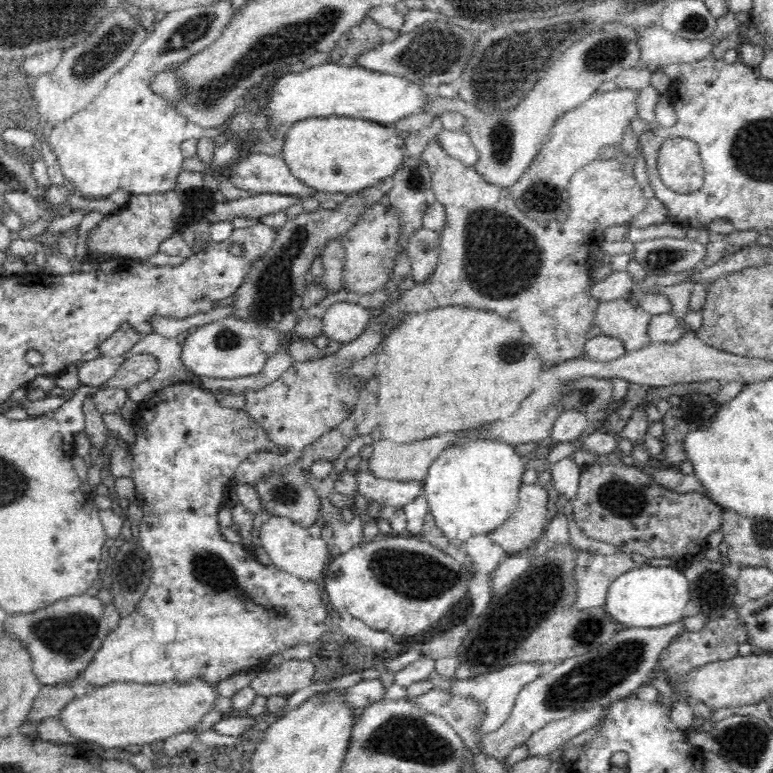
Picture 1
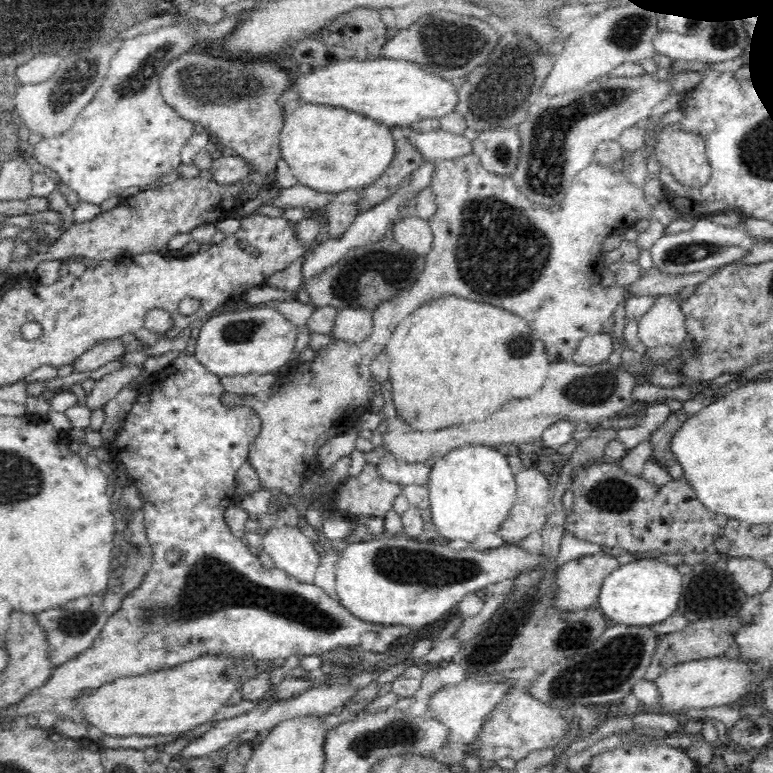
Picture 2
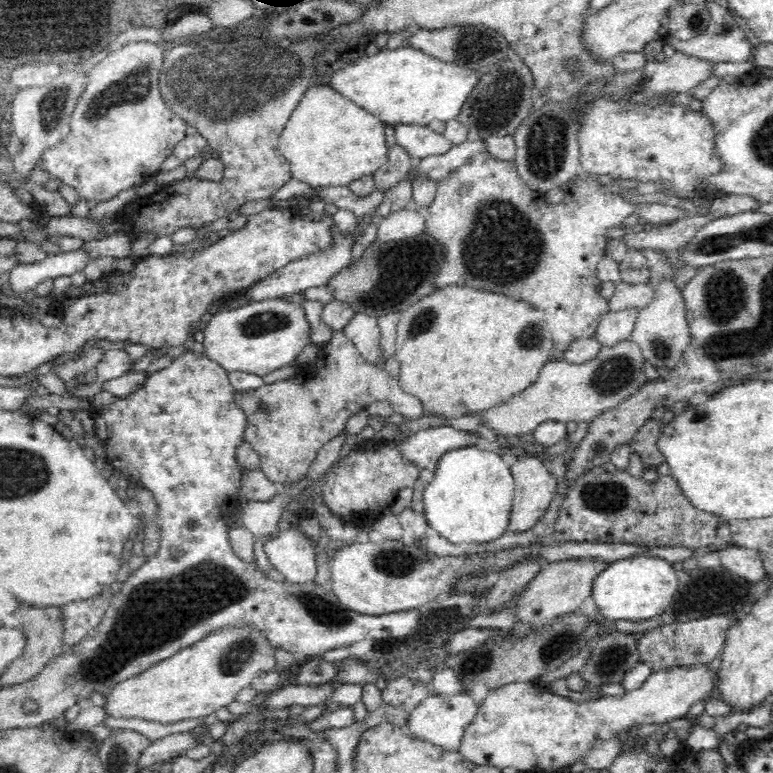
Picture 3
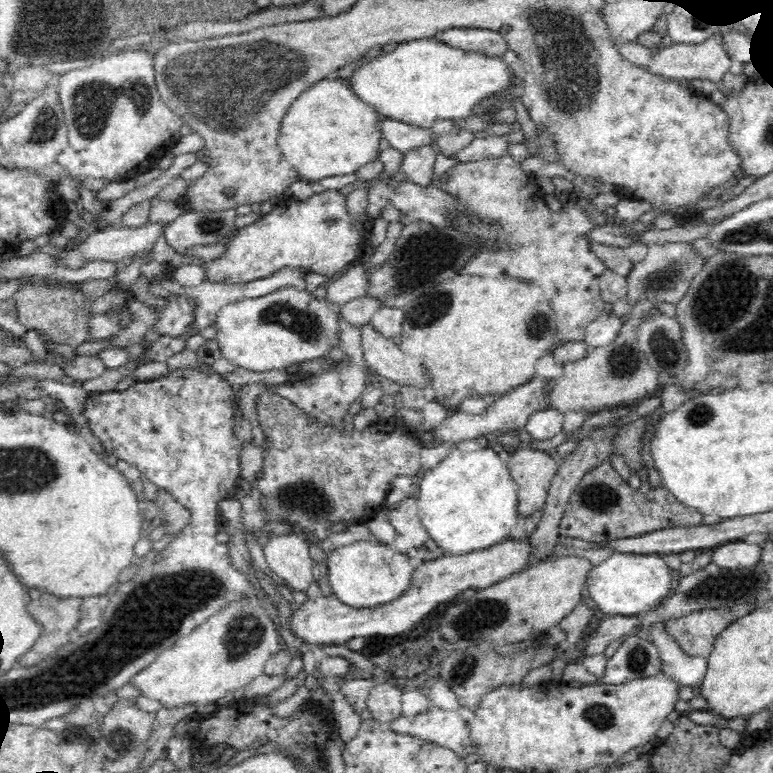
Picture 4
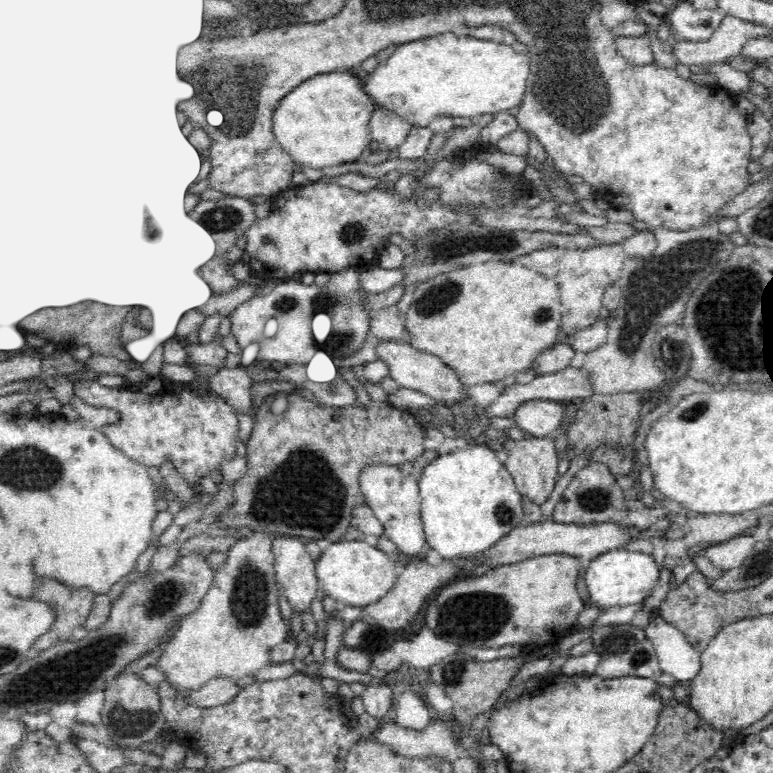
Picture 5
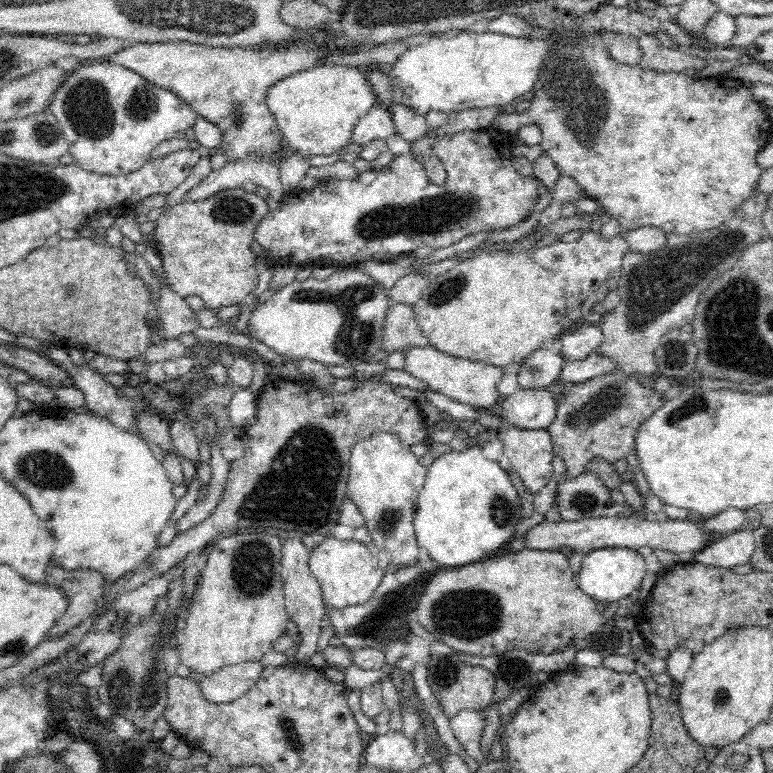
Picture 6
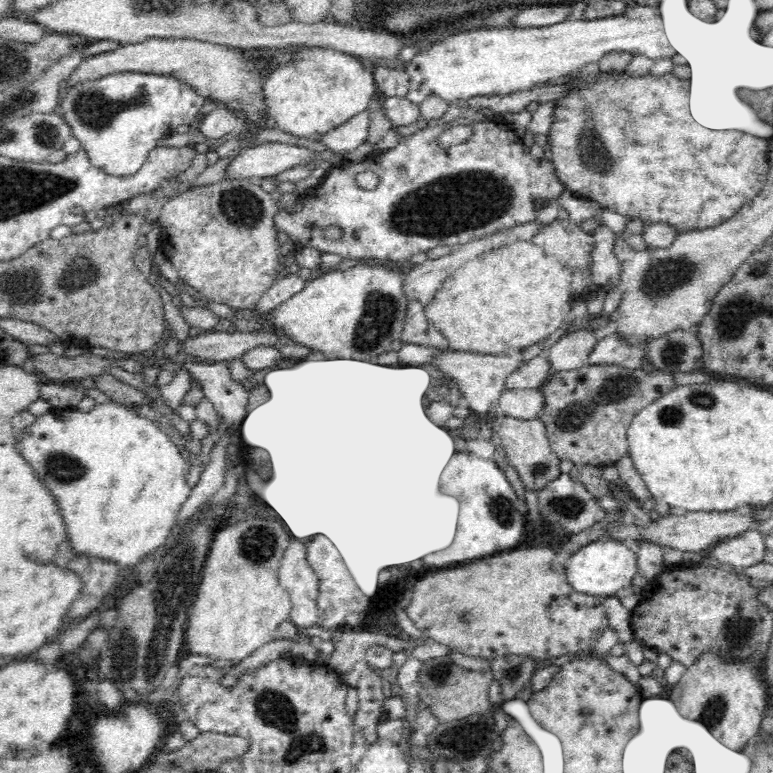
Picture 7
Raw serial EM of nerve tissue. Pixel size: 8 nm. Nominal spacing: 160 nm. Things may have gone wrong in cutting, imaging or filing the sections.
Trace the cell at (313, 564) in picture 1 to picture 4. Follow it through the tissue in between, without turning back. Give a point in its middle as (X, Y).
(289, 556)

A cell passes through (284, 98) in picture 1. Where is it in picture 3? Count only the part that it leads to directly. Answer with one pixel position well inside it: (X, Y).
(403, 86)

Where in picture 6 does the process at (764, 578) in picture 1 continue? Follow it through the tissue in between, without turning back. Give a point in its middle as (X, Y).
(735, 550)

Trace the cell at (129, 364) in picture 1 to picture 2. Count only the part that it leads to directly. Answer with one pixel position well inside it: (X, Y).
(106, 388)

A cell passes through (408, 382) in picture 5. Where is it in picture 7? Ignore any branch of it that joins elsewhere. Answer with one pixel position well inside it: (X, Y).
(482, 378)

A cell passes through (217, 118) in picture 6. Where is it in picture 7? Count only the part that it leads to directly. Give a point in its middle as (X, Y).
(213, 71)

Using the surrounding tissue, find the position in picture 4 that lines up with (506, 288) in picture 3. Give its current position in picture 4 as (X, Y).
(506, 288)

